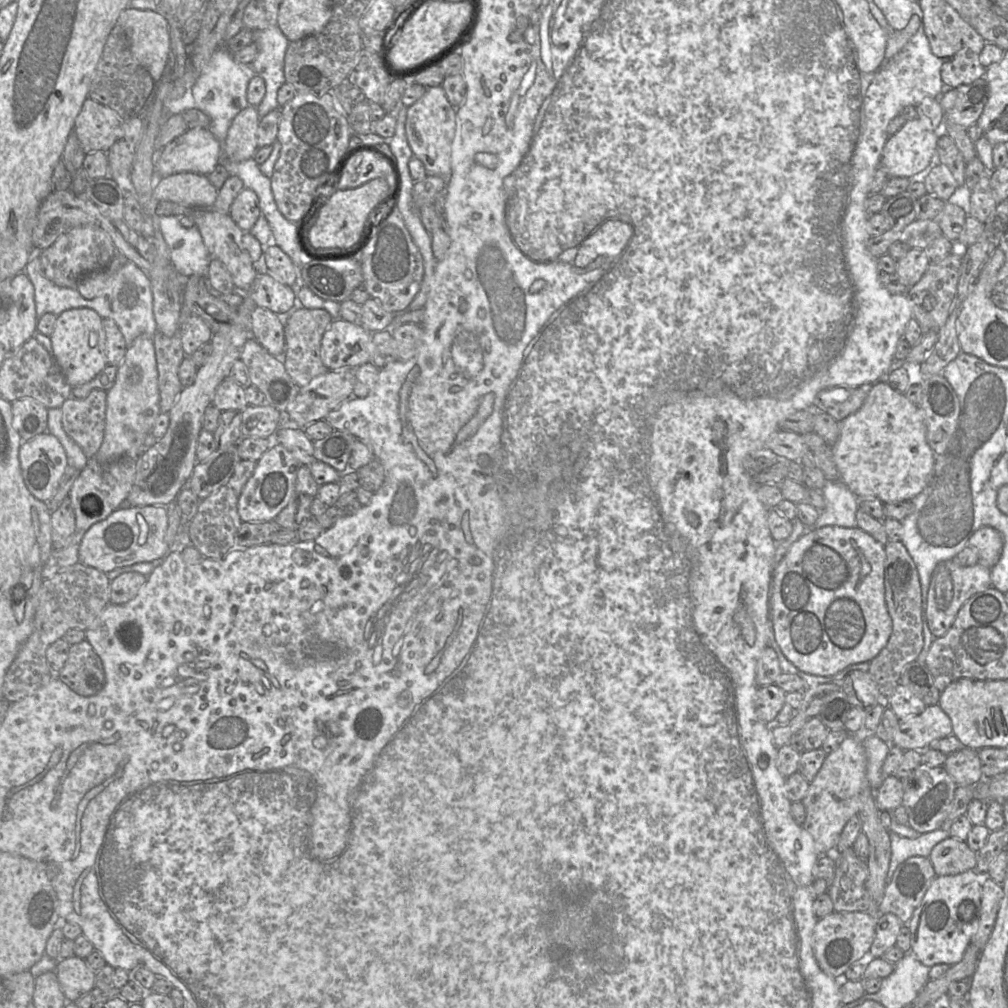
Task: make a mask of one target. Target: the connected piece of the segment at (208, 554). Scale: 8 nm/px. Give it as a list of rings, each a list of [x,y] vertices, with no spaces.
[[[241,460],[230,480],[217,491],[200,501],[198,511],[188,523],[187,530],[194,546],[204,558],[219,560],[235,547],[250,548],[271,543],[272,537],[280,530],[277,523],[243,522],[238,513],[238,500],[241,492],[252,476],[257,461]]]

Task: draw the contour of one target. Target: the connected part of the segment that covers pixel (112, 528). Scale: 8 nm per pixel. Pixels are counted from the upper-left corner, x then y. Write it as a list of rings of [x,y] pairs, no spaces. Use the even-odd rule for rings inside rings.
[[[167,506],[118,508],[85,533],[79,548],[79,562],[107,574],[137,563],[161,561],[170,552],[165,540],[167,528]]]

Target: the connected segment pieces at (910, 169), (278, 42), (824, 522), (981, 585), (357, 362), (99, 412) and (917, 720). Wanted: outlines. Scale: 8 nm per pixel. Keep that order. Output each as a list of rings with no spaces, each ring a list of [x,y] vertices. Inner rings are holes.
[[[919,118],[906,121],[901,129],[891,135],[886,141],[881,155],[881,166],[890,177],[911,178],[929,165],[932,157],[936,153],[937,139],[938,132],[927,129]]]
[[[278,26],[265,30],[253,31],[253,43],[257,45],[258,55],[250,66],[264,79],[265,96],[257,107],[260,118],[269,112],[279,109],[277,96],[280,87],[286,83],[284,75],[284,59],[290,41]]]
[[[826,480],[822,488],[825,509],[809,529],[818,529],[828,525],[852,528],[857,527],[856,511],[859,498],[843,481]]]
[[[955,559],[940,562],[932,573],[928,589],[926,617],[931,634],[935,638],[943,636],[953,624],[962,605],[971,596],[986,590],[991,585],[991,569],[980,563],[961,566],[955,562]]]
[[[334,319],[323,335],[321,353],[329,370],[357,368],[371,360],[372,333],[362,325]]]
[[[92,390],[84,399],[73,396],[61,406],[62,426],[66,434],[83,450],[88,458],[94,458],[105,435],[107,391]]]
[[[936,705],[926,706],[920,714],[901,719],[891,745],[903,751],[923,751],[933,740],[942,739],[952,732],[950,717]]]

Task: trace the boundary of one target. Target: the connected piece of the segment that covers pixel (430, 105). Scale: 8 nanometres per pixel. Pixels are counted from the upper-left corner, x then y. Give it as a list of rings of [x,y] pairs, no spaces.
[[[441,86],[427,88],[424,95],[407,109],[406,136],[413,156],[423,163],[427,174],[448,178],[451,173],[452,144],[456,134],[457,110],[448,101]]]

